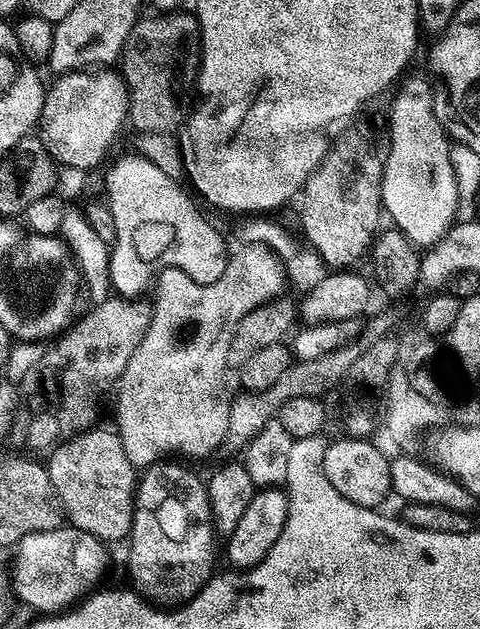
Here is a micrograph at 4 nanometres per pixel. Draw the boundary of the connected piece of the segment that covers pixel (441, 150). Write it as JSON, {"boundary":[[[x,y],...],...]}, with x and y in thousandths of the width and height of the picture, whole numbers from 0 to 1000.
{"boundary":[[[848,121],[835,130],[838,138],[829,149],[821,154],[821,162],[813,167],[813,237],[802,238],[804,264],[800,266],[800,278],[796,280],[796,331],[806,347],[815,345],[819,362],[831,364],[840,374],[858,385],[860,390],[873,393],[894,393],[906,390],[921,375],[938,366],[938,359],[948,356],[950,343],[946,337],[954,332],[954,313],[958,315],[958,302],[954,297],[954,286],[946,278],[946,267],[938,253],[938,232],[942,229],[940,219],[933,216],[929,203],[908,189],[908,176],[904,175],[904,143],[898,130],[885,121],[854,122]]]}

